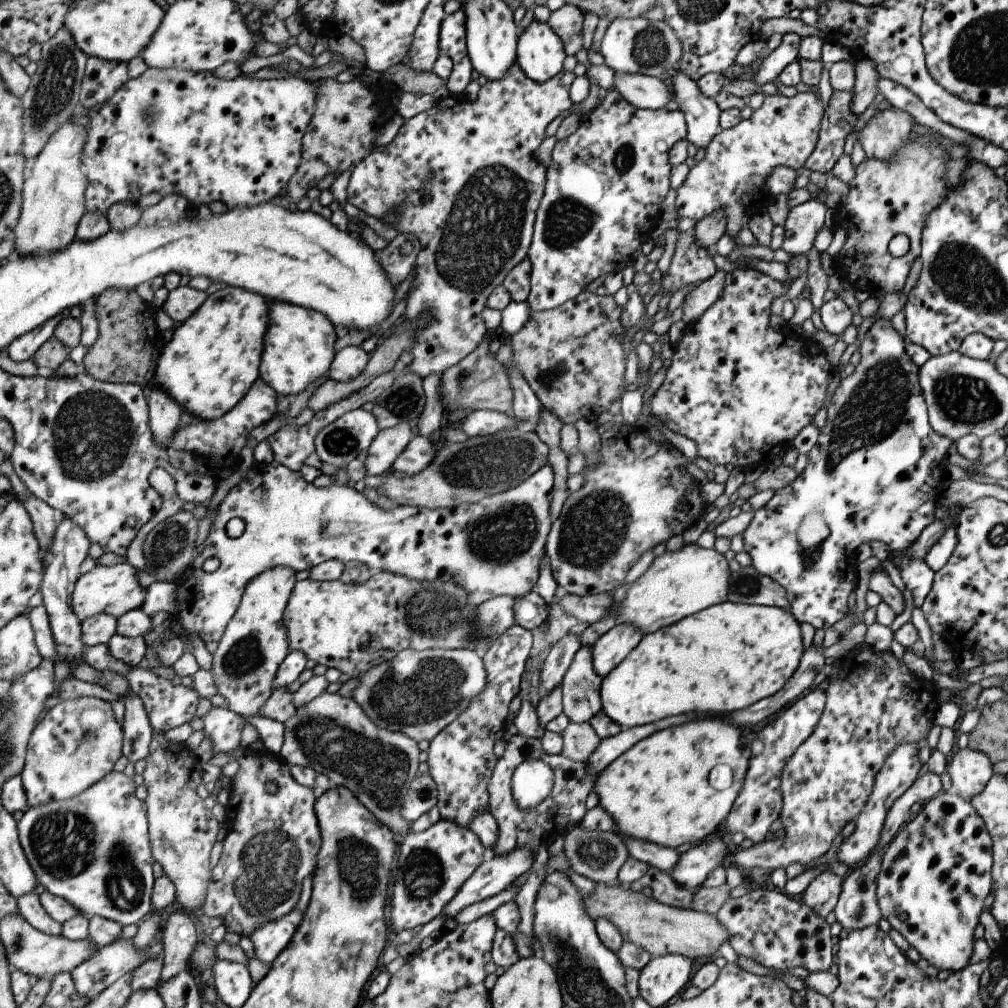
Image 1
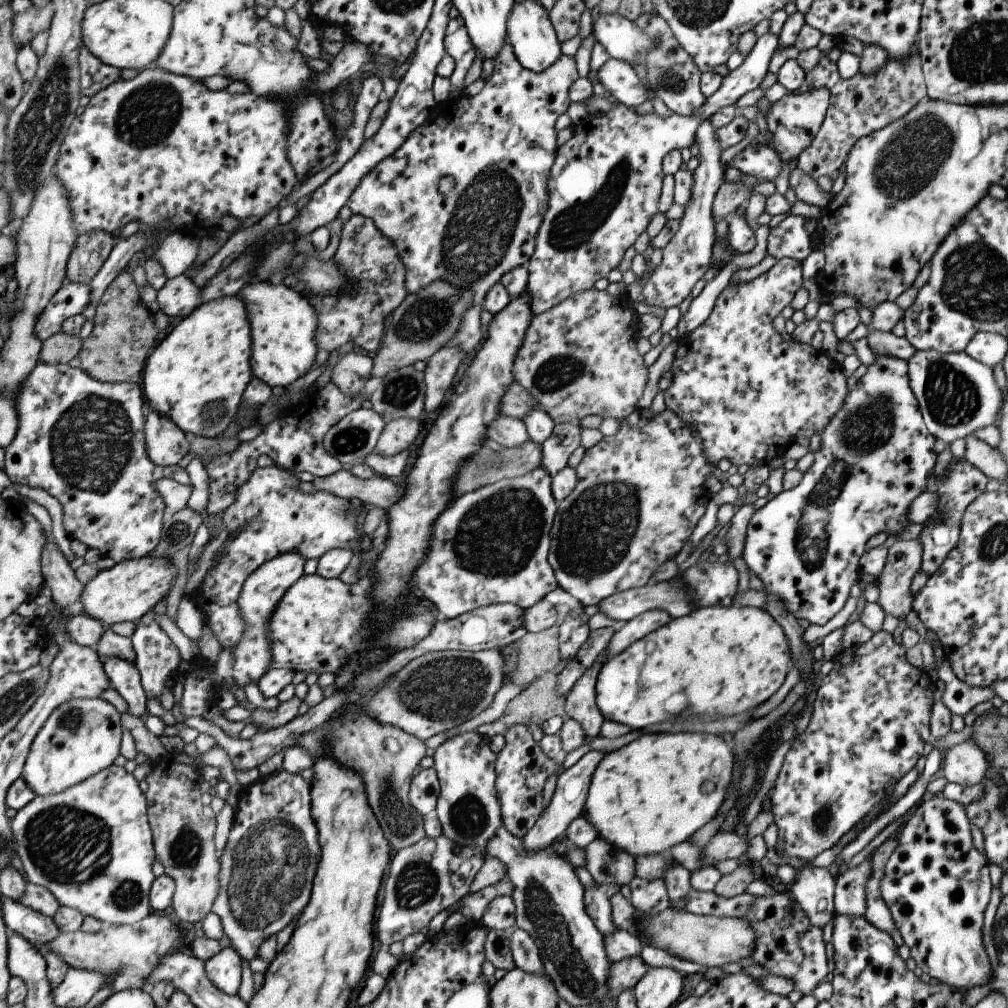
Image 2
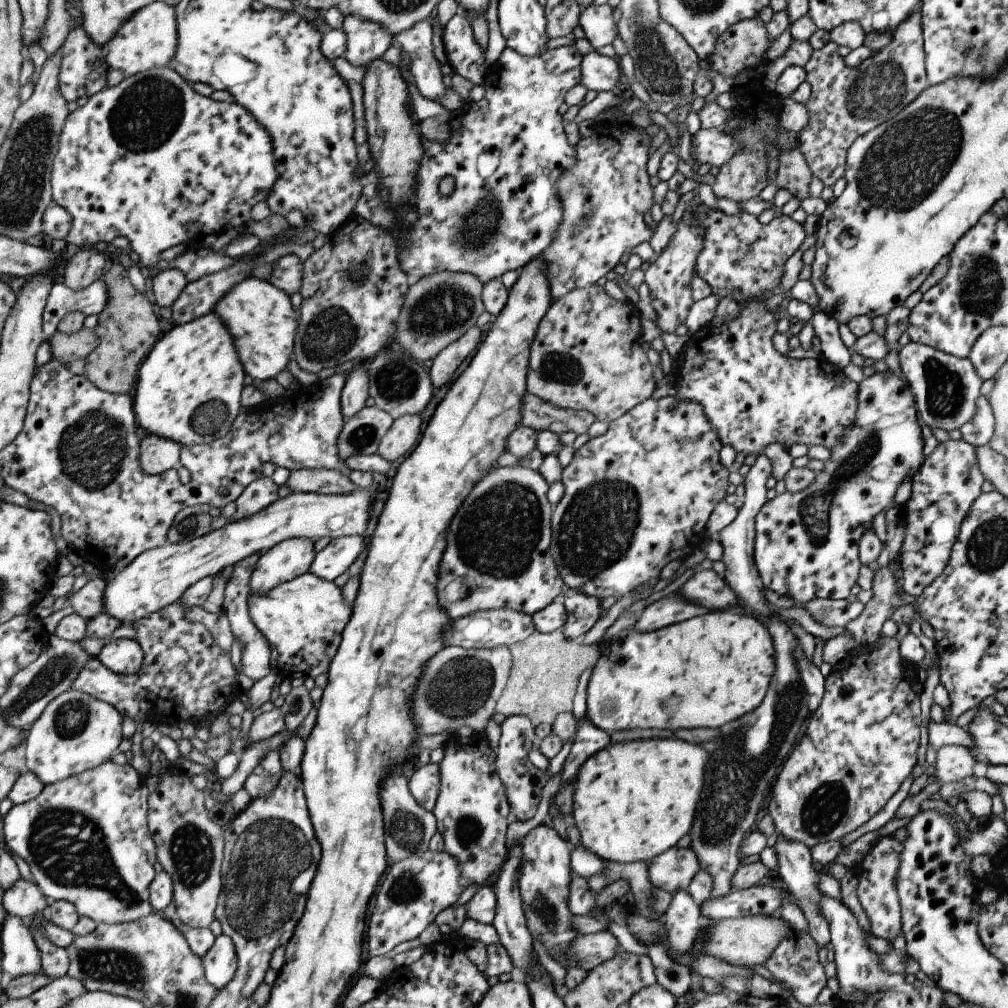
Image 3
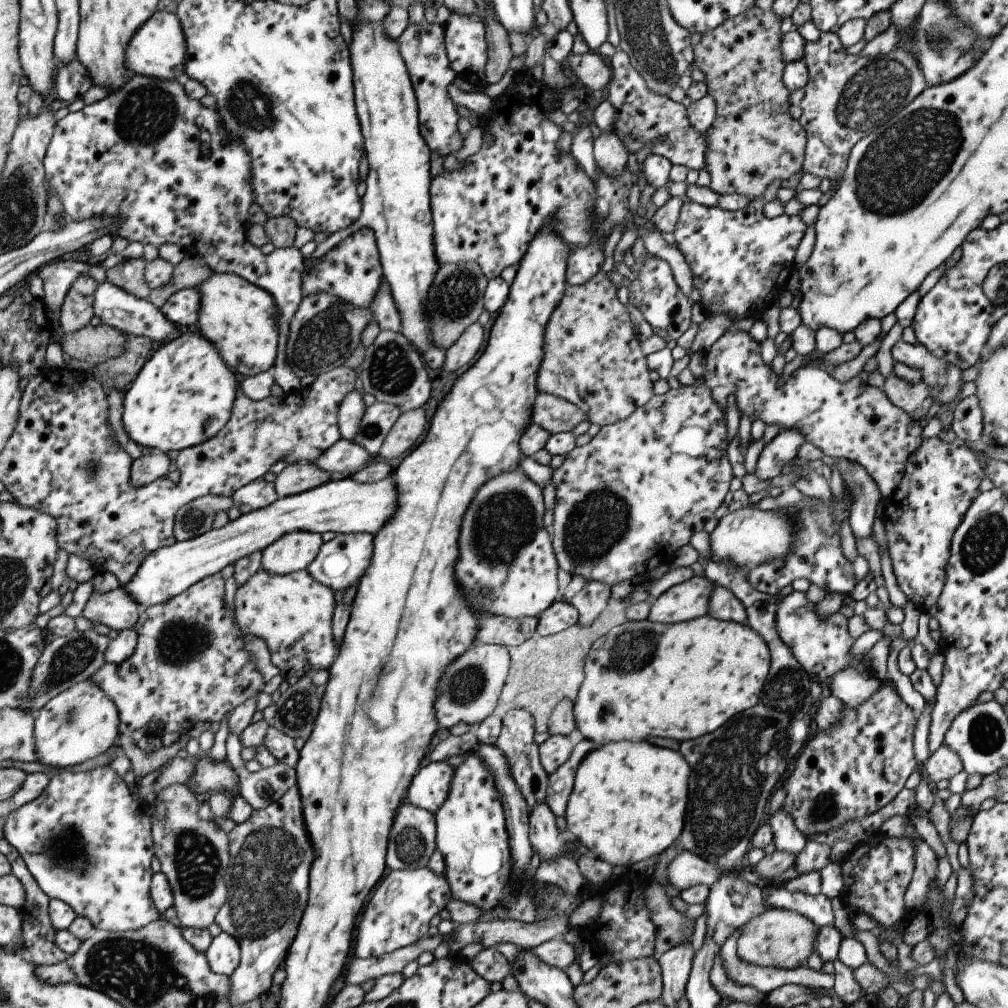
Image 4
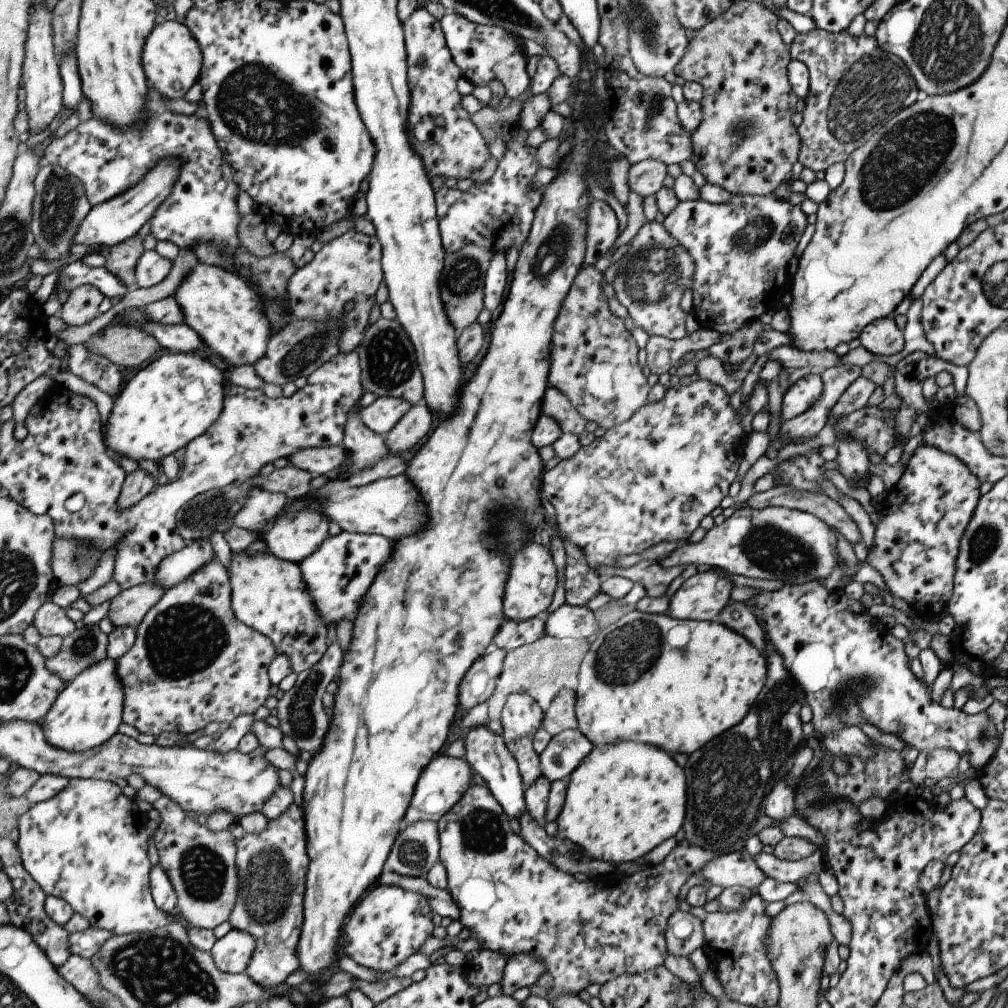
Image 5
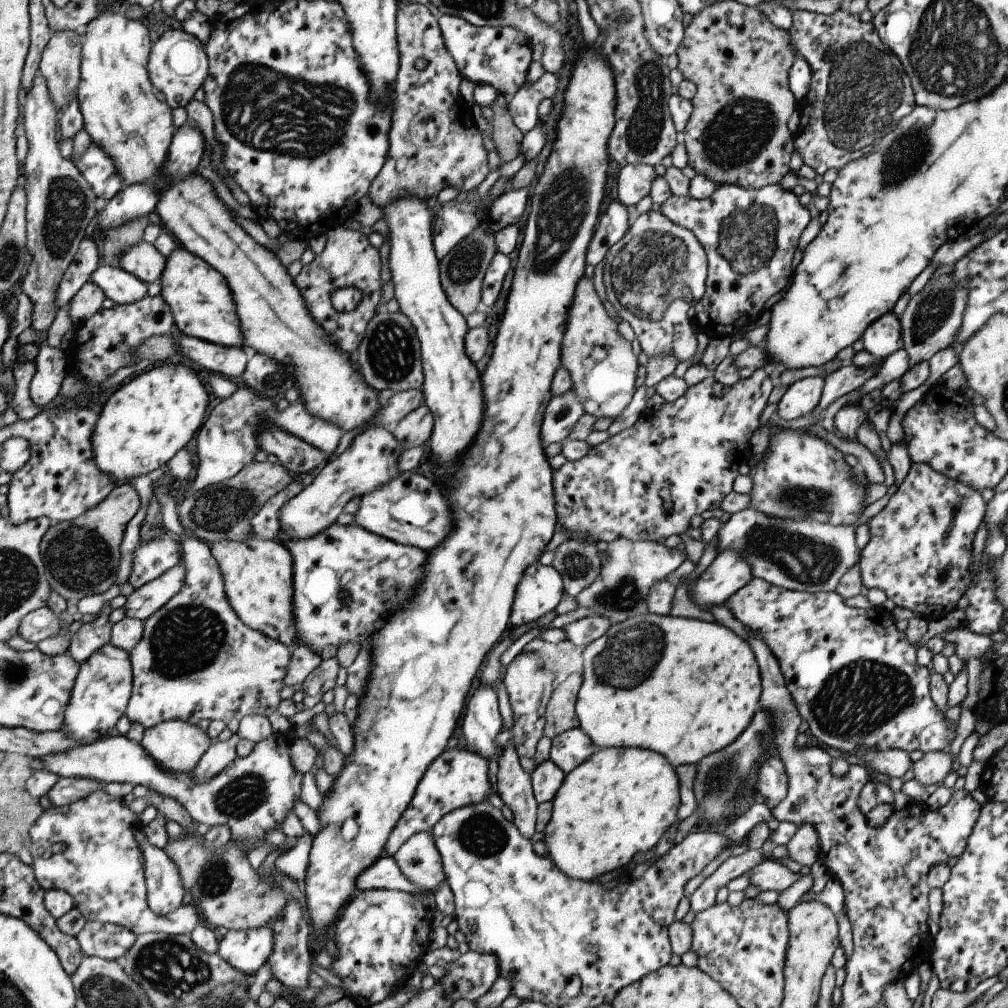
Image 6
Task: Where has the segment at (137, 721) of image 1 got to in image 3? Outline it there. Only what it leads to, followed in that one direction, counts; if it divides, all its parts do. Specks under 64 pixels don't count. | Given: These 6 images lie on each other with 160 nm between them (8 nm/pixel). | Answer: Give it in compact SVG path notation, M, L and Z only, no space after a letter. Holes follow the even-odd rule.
M111 639L98 657L106 667L117 674L130 675L142 666L143 647L138 639Z

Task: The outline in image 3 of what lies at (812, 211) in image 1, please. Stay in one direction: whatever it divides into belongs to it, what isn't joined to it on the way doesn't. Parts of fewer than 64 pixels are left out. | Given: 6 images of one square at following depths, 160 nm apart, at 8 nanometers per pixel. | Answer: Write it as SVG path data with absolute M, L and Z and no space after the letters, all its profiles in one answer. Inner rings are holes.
M698 202L698 206L692 208L692 218L703 229L694 274L705 280L717 302L725 297L731 297L739 305L749 301L766 301L779 288L783 263L805 238L802 224L785 215L761 224L751 215L737 213L729 216Z

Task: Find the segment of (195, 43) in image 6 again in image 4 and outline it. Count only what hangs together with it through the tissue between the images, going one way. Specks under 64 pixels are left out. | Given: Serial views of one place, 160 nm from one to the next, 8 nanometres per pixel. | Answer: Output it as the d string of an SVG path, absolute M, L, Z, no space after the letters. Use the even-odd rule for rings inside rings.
M160 11L151 14L134 37L127 42L126 54L123 54L123 64L134 75L149 76L160 80L183 81L183 64L185 64L185 38L177 18L173 12Z

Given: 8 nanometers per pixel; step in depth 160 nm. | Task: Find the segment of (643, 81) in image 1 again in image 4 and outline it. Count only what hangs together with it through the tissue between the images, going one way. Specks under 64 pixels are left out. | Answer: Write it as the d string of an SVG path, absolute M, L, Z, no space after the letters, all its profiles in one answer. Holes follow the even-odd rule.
M590 51L581 55L571 53L567 62L571 72L588 89L588 92L604 88L611 80L611 68L607 59L599 54Z

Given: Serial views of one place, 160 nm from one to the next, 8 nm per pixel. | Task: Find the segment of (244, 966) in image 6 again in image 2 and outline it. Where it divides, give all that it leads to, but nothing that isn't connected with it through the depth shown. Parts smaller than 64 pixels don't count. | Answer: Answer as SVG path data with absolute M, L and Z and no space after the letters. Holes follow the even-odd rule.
M222 945L218 953L204 964L207 980L222 993L236 995L241 976L241 958L230 945Z

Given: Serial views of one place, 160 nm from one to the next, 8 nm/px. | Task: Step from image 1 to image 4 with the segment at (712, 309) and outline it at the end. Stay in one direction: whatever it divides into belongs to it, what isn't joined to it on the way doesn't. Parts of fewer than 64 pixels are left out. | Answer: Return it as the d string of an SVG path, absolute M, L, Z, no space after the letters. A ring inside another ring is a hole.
M743 330L726 331L707 350L697 353L705 360L702 377L693 376L689 369L685 368L676 377L680 385L707 386L713 402L724 413L727 408L727 398L733 396L737 410L747 416L750 422L760 420L765 426L777 424L779 430L789 430L789 428L799 430L803 434L803 440L813 444L822 455L829 458L843 458L863 466L865 472L875 482L881 499L891 496L893 490L899 486L907 458L923 442L919 421L912 420L903 410L891 404L880 389L862 384L858 376L847 382L837 382L824 369L803 364L792 372L781 386L775 386L782 374L773 373L770 365L763 364L760 358L760 344Z

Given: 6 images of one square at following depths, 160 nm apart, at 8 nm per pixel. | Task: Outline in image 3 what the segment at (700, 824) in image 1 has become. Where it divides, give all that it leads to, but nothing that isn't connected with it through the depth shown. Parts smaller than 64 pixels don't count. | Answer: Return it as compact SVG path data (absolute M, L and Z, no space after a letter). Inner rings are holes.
M641 739L610 743L592 754L578 768L572 786L570 821L579 831L581 846L601 860L616 863L647 863L654 856L675 847L693 822L705 762L705 750L677 740Z

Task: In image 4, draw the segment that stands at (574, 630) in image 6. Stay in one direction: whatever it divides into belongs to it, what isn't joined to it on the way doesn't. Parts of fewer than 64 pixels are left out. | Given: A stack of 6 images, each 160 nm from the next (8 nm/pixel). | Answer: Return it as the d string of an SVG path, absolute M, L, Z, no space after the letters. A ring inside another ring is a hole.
M553 602L537 619L536 634L549 636L571 628L577 623L577 610L569 604Z

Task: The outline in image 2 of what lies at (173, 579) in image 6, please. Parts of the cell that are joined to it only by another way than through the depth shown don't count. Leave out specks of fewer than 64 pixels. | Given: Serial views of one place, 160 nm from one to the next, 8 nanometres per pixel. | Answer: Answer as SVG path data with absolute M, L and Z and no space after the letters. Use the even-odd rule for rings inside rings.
M46 544L42 554L42 571L46 577L46 586L52 591L53 602L61 607L82 602L85 585L75 576L69 560L53 544Z

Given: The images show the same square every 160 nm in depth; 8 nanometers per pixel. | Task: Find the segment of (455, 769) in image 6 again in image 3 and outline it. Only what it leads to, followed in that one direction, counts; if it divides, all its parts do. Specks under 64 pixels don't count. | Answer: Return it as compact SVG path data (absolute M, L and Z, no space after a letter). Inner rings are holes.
M425 763L409 776L408 789L415 802L431 811L436 801L440 785L437 763Z

